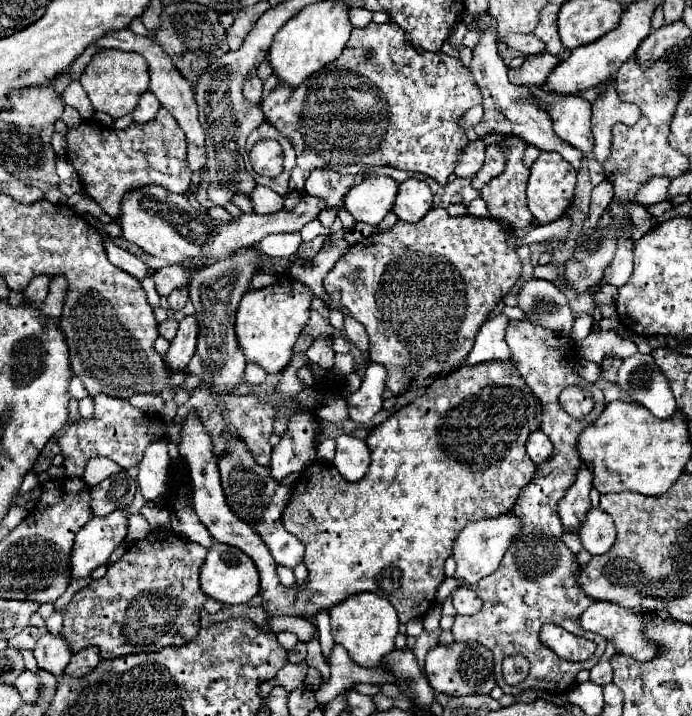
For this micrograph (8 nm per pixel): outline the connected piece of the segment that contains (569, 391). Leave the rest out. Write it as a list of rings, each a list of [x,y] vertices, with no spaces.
[[[579,386],[565,388],[559,396],[562,410],[566,410],[574,418],[584,418],[592,410],[592,398]]]

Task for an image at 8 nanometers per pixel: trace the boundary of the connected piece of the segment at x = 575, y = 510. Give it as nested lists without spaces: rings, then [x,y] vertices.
[[[582,464],[576,472],[572,486],[558,502],[558,514],[566,530],[576,532],[580,522],[584,520],[586,512],[590,510],[590,500],[588,500],[590,490],[592,490],[592,468],[588,468],[588,464]]]

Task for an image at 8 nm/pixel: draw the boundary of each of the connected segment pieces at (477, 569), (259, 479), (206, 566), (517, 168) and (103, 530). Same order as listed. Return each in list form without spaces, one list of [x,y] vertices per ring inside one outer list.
[[[500,514],[498,518],[490,518],[490,520],[482,520],[482,522],[470,522],[454,540],[454,548],[452,548],[452,558],[456,562],[454,578],[468,582],[468,584],[476,584],[484,576],[492,574],[500,566],[500,560],[502,560],[510,540],[518,534],[518,528],[520,528],[520,524],[510,514]]]
[[[236,436],[228,440],[228,452],[220,456],[218,468],[222,474],[222,488],[230,510],[252,528],[256,528],[256,520],[260,520],[260,516],[264,514],[264,508],[268,508],[268,500],[272,500],[272,492],[276,492],[278,484],[292,486],[298,478],[298,474],[292,474],[292,476],[286,476],[284,480],[272,480],[272,476],[268,476],[268,466],[256,464],[256,458],[252,456],[252,452],[248,452],[248,446],[244,444],[244,440],[236,440]]]
[[[214,542],[200,568],[200,584],[206,596],[222,604],[246,604],[260,592],[260,574],[256,572],[256,566],[252,564],[250,556],[228,544]]]
[[[508,136],[502,140],[504,146],[508,146],[508,162],[506,162],[506,170],[492,178],[484,188],[482,188],[482,198],[488,204],[488,210],[492,214],[492,218],[504,218],[508,222],[512,222],[514,228],[528,228],[532,224],[532,212],[528,212],[526,206],[526,182],[528,182],[528,168],[522,164],[522,152],[526,150],[526,142],[516,138],[516,136]]]
[[[118,508],[108,516],[92,516],[76,534],[72,550],[72,578],[90,576],[92,570],[106,564],[110,554],[128,534],[128,512]]]

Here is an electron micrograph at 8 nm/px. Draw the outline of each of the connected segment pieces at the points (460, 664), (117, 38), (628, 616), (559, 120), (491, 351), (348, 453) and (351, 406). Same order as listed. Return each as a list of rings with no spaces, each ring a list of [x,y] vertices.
[[[454,642],[448,646],[434,646],[426,654],[424,674],[434,692],[442,692],[448,696],[466,696],[466,694],[490,694],[496,686],[494,678],[494,660],[492,652],[476,642]]]
[[[130,28],[108,32],[106,38],[112,40],[110,44],[116,44],[112,48],[132,50],[132,52],[138,52],[138,54],[142,54],[146,58],[146,62],[150,66],[150,90],[160,100],[160,104],[170,110],[170,114],[178,120],[180,128],[186,134],[186,142],[188,142],[188,166],[192,168],[192,186],[190,186],[190,190],[194,190],[196,184],[198,184],[198,180],[200,180],[198,178],[200,176],[200,170],[206,170],[206,146],[204,146],[204,130],[202,130],[202,126],[198,122],[198,110],[196,110],[196,100],[194,100],[194,88],[192,88],[192,84],[188,84],[188,80],[184,80],[182,72],[172,64],[172,60],[168,60],[166,52],[158,44],[154,44],[150,38],[138,36]]]
[[[594,602],[580,618],[584,630],[598,632],[612,640],[620,654],[634,656],[640,662],[654,658],[656,646],[642,636],[642,614],[614,602]]]
[[[532,86],[530,90],[538,100],[542,100],[548,106],[554,132],[564,142],[572,144],[584,154],[592,152],[594,146],[594,138],[590,132],[592,102],[584,100],[578,94],[546,94],[536,86]]]
[[[502,314],[492,320],[486,320],[484,326],[480,328],[474,348],[466,356],[464,364],[476,366],[480,362],[490,362],[490,360],[510,360],[512,352],[504,340],[506,326],[508,326],[508,318]]]
[[[348,434],[338,436],[334,466],[348,482],[358,482],[360,478],[364,478],[370,466],[370,450],[366,442]]]
[[[370,362],[362,386],[346,398],[348,402],[348,412],[354,422],[368,422],[378,410],[383,407],[383,391],[386,388],[386,378],[388,378],[388,368],[382,368],[382,364]]]

